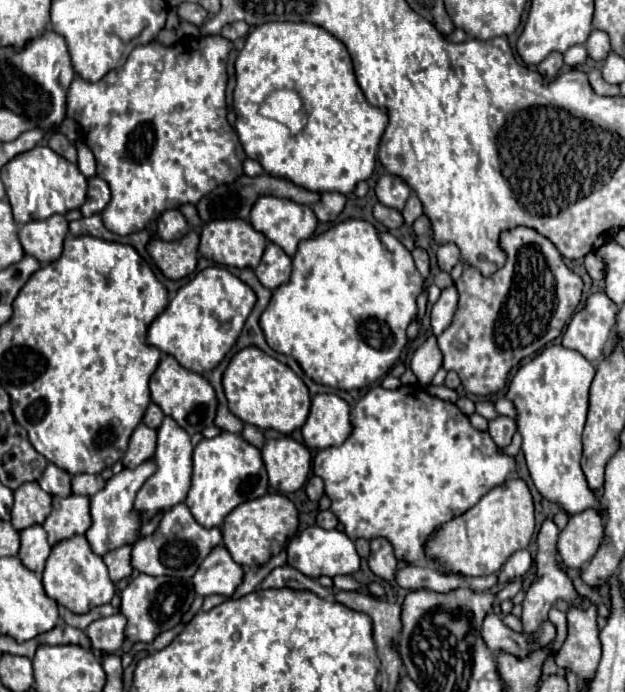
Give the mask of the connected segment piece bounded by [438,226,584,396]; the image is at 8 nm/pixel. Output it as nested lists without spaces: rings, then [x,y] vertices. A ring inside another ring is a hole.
[[[510,228],[502,232],[498,242],[500,248],[506,252],[506,264],[490,276],[482,276],[474,266],[464,268],[462,276],[454,282],[460,294],[458,312],[450,328],[438,336],[438,348],[444,354],[442,366],[446,370],[454,370],[460,376],[462,386],[476,396],[490,396],[502,390],[510,370],[518,366],[520,360],[532,356],[534,352],[542,350],[546,342],[558,338],[562,334],[564,324],[574,314],[584,288],[582,278],[564,264],[558,248],[542,234],[534,232],[534,228]]]

